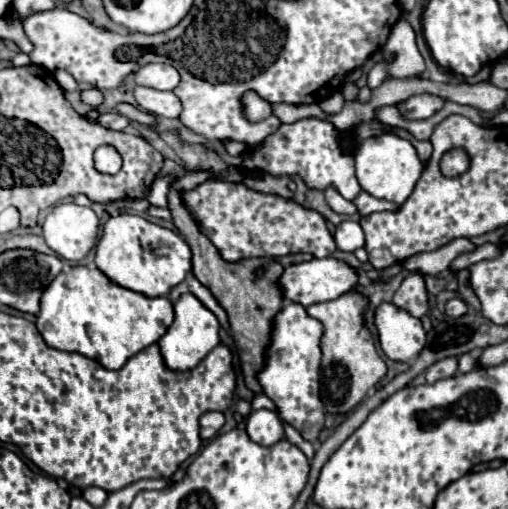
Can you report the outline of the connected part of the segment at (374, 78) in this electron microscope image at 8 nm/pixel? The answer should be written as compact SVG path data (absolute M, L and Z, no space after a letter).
M399 19L395 23L383 51L385 51L385 55L393 53L395 63L387 65L385 61L381 61L371 69L371 73L369 73L369 87L371 89L379 87L387 73L393 75L395 79L407 79L407 77L415 77L425 71L425 61L415 45L415 33L405 19Z

